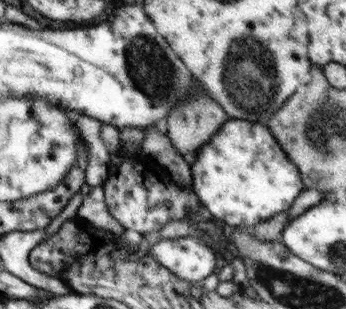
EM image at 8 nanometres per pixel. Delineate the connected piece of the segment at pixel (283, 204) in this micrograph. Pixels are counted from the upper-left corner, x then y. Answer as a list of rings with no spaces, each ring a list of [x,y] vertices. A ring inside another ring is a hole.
[[[233,117],[193,155],[193,191],[217,220],[228,226],[255,226],[287,212],[305,188],[298,167],[288,158],[265,124]]]

